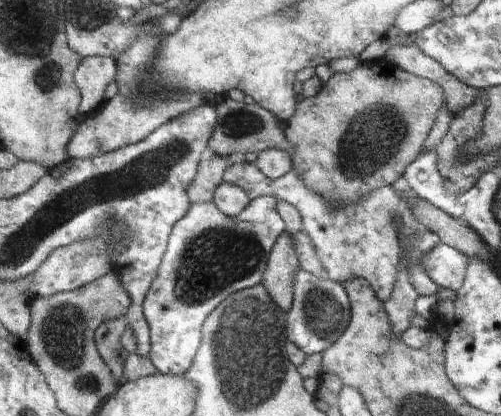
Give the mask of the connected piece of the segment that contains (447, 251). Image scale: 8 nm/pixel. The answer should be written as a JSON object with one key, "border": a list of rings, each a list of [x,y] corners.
{"border":[[[440,242],[419,258],[419,264],[424,265],[426,273],[438,287],[456,291],[464,283],[470,260],[464,253]]]}

